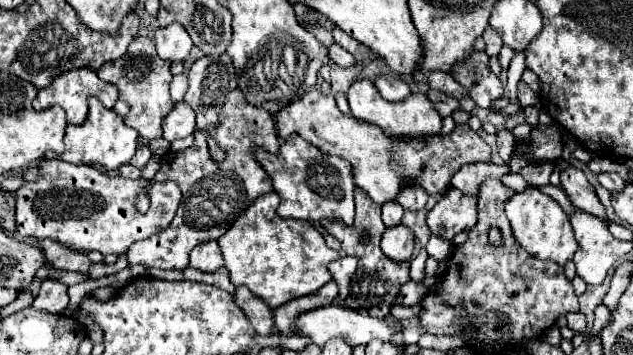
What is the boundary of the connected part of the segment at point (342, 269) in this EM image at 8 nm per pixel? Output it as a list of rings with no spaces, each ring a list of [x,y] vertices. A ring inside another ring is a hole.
[[[342,257],[342,259],[336,259],[328,265],[328,271],[332,273],[334,281],[338,283],[338,297],[340,299],[346,299],[348,297],[348,289],[350,289],[350,279],[356,271],[356,263],[358,259],[356,257]]]

